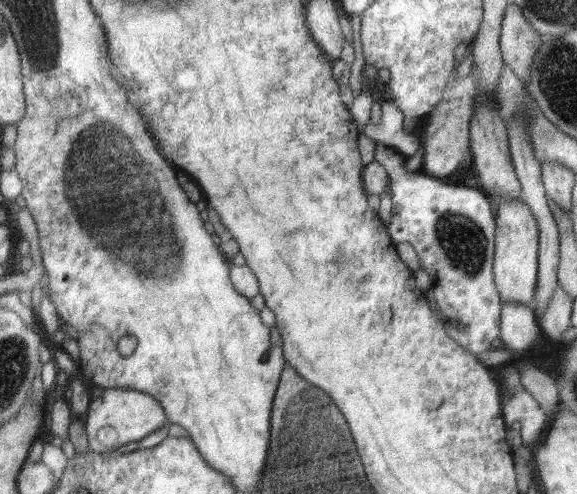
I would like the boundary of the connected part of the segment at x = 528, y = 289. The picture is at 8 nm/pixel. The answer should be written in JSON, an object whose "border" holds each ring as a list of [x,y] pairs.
{"border":[[[500,200],[495,202],[496,235],[494,282],[502,303],[519,303],[534,309],[539,272],[538,222],[522,200]]]}

